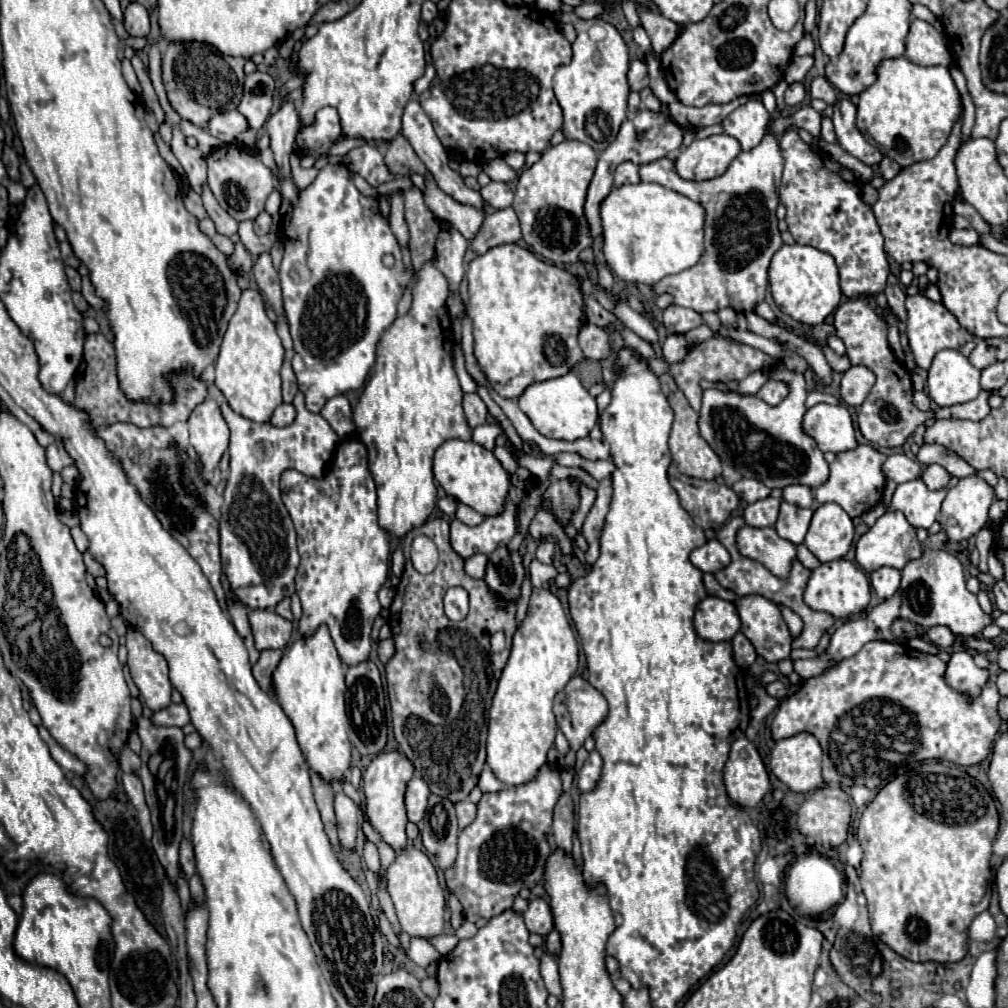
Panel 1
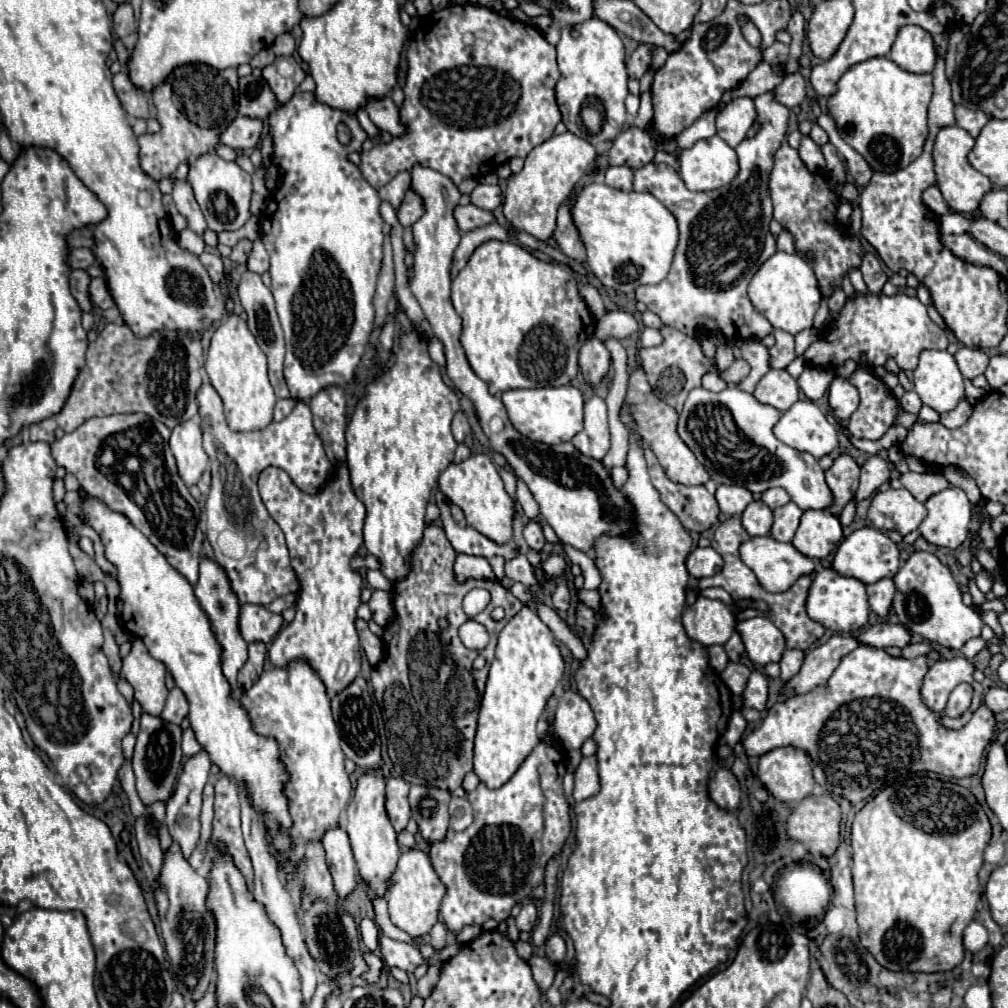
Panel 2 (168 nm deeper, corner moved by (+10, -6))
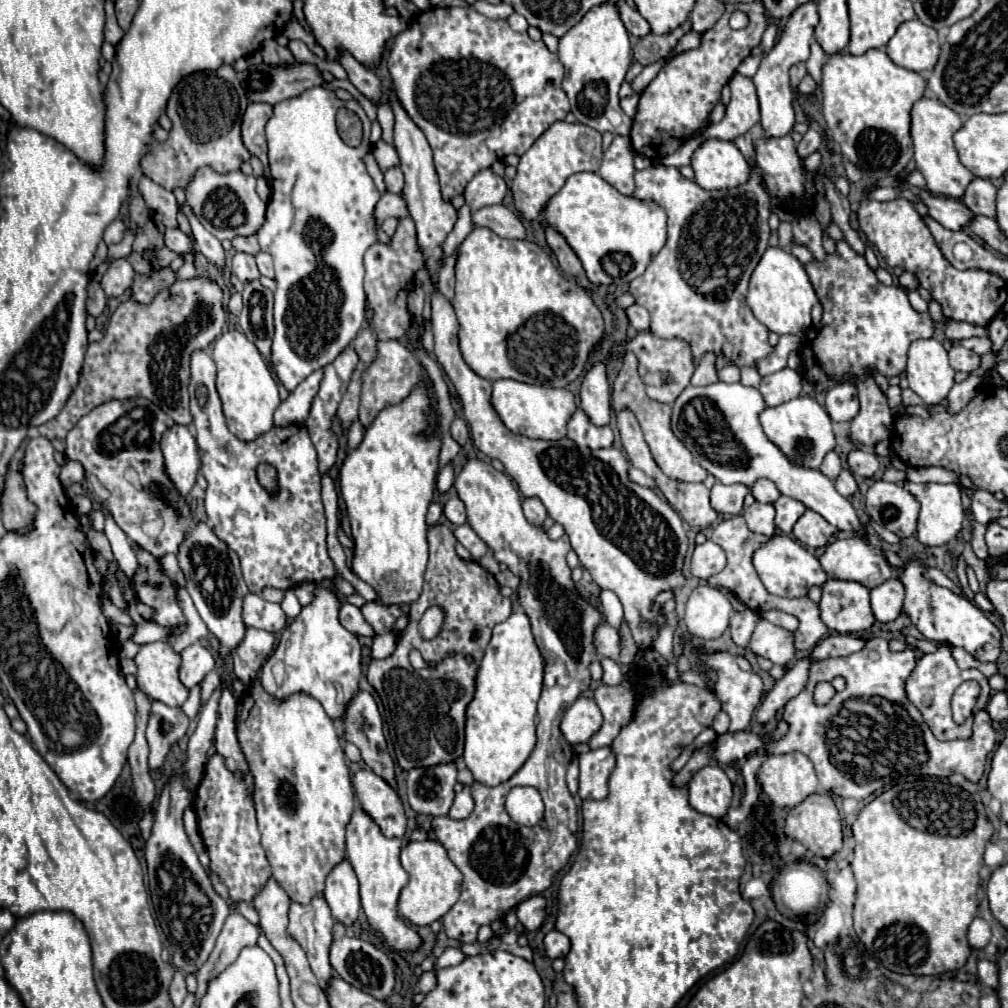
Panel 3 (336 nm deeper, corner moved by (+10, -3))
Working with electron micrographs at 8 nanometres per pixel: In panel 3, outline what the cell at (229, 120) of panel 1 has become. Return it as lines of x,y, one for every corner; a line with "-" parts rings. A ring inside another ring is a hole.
250,104
242,116
242,142
250,154
256,154
266,172
270,170
268,166
268,148
266,148
266,136
264,136
264,126
268,118
272,116
272,106
268,104

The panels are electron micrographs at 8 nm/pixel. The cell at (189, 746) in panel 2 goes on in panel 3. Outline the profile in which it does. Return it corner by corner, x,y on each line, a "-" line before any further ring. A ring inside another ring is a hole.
196,686
196,690
190,692
190,696
188,696
188,700
184,702
182,710
184,710
184,714
186,714
188,718
196,718
198,710
200,710
200,686

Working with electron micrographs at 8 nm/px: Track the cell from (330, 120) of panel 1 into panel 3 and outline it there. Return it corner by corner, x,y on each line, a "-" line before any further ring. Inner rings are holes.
316,86
296,98
288,98
274,106
274,114
266,124
270,186
272,196
266,210
266,220
258,230
258,242
264,252
274,258
276,292
274,292
274,324
276,334
272,342
272,364
286,390
294,390
314,370
334,362
356,338
366,318
364,280
364,252
378,242
374,208
380,200
362,156
370,152
370,120
362,106
354,100
342,102
332,90
-
338,108
358,112
364,124
362,148
350,148
336,132
334,116

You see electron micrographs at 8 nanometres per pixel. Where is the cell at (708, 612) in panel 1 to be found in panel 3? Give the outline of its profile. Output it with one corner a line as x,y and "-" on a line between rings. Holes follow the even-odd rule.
700,584
686,602
684,624
690,636
714,640
724,634
730,624
732,606
718,588

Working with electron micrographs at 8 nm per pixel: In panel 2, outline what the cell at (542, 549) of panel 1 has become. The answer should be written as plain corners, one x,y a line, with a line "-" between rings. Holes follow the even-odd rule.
530,519
526,525
524,525
524,539
526,539
526,543
528,543
528,547
530,549
542,549
542,545
546,543
546,539
544,539
544,533
542,533
542,527
540,527
540,523
536,521
536,519

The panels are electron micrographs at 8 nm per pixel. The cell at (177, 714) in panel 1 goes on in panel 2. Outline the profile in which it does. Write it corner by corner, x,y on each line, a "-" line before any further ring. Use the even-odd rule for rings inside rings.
174,687
174,689
170,691
170,695
168,695
166,707
164,707
164,711
162,711
162,719
180,725
186,715
188,715
188,699
184,697
182,689

